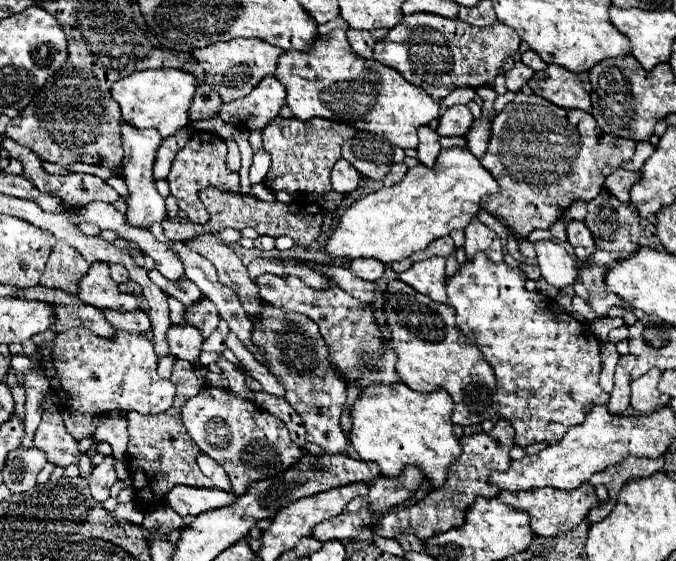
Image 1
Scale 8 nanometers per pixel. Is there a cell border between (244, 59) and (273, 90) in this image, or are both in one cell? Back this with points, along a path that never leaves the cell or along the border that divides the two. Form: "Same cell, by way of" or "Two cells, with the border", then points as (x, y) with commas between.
Two cells, with the border (223, 103), (233, 102), (238, 98), (247, 96), (266, 76), (275, 75)

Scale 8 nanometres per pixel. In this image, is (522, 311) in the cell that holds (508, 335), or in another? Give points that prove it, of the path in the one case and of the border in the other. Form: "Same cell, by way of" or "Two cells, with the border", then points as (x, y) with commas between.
Same cell, by way of (516, 324)

